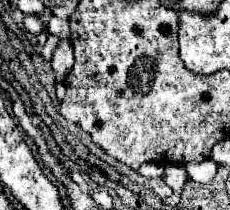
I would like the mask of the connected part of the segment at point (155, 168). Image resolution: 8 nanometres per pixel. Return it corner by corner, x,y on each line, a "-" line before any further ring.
143,164
137,172
145,178
157,178
157,176
163,176
163,166
161,164

